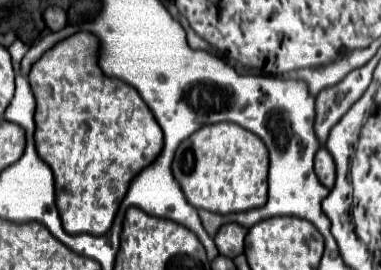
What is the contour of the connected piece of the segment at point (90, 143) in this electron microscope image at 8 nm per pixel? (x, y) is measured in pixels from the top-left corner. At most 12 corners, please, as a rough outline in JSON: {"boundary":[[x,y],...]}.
{"boundary":[[78,31],[30,69],[66,233],[104,235],[162,149]]}

